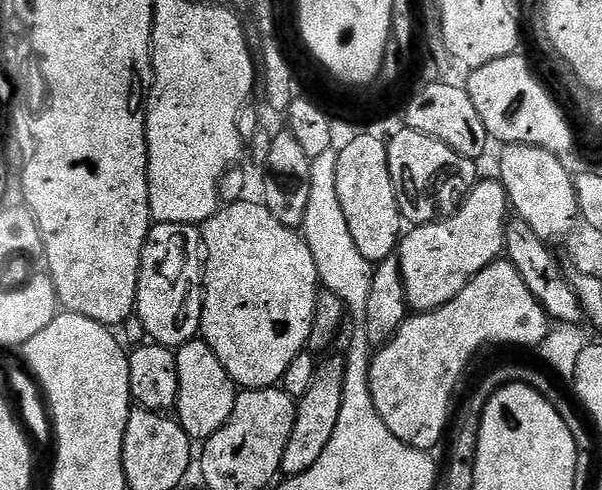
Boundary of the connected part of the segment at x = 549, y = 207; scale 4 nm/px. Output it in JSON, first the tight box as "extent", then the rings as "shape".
{"extent":[499,144,581,244],"shape":[[[509,144],[504,150],[499,181],[509,196],[512,213],[520,221],[531,224],[531,232],[547,243],[556,244],[560,238],[573,234],[579,226],[581,208],[574,175],[569,175],[568,168],[561,163],[564,161],[538,146]]]}

